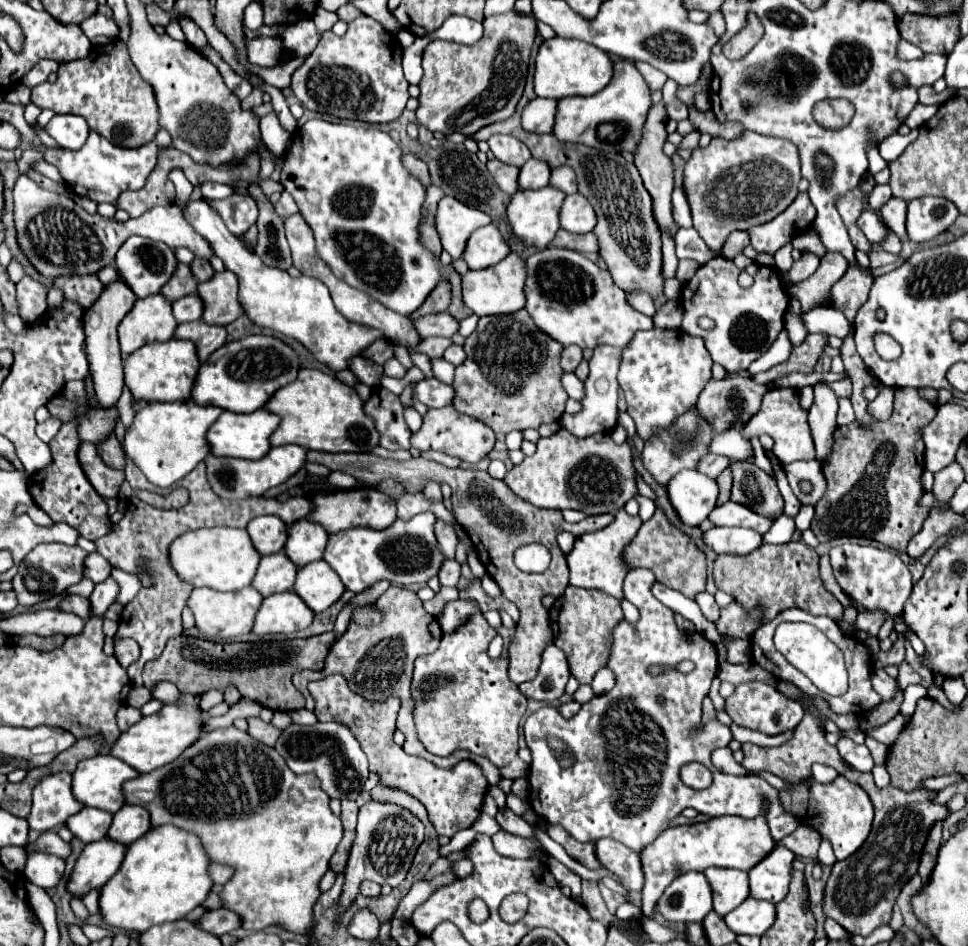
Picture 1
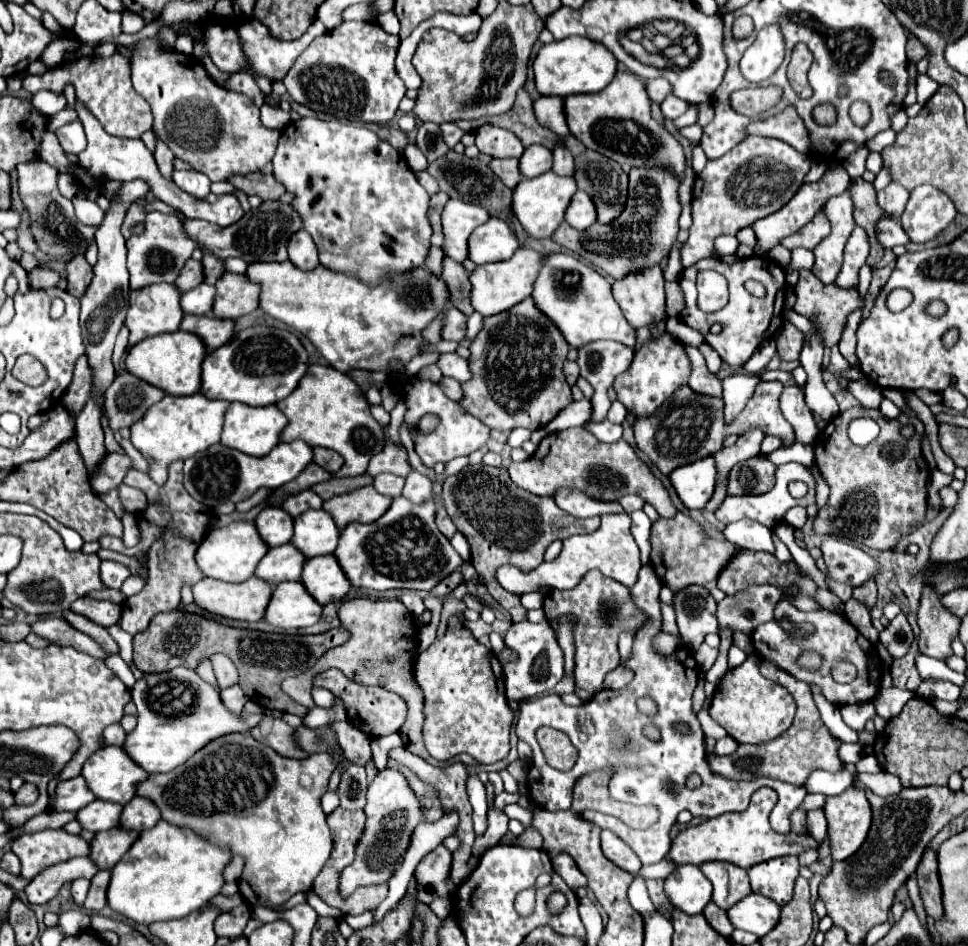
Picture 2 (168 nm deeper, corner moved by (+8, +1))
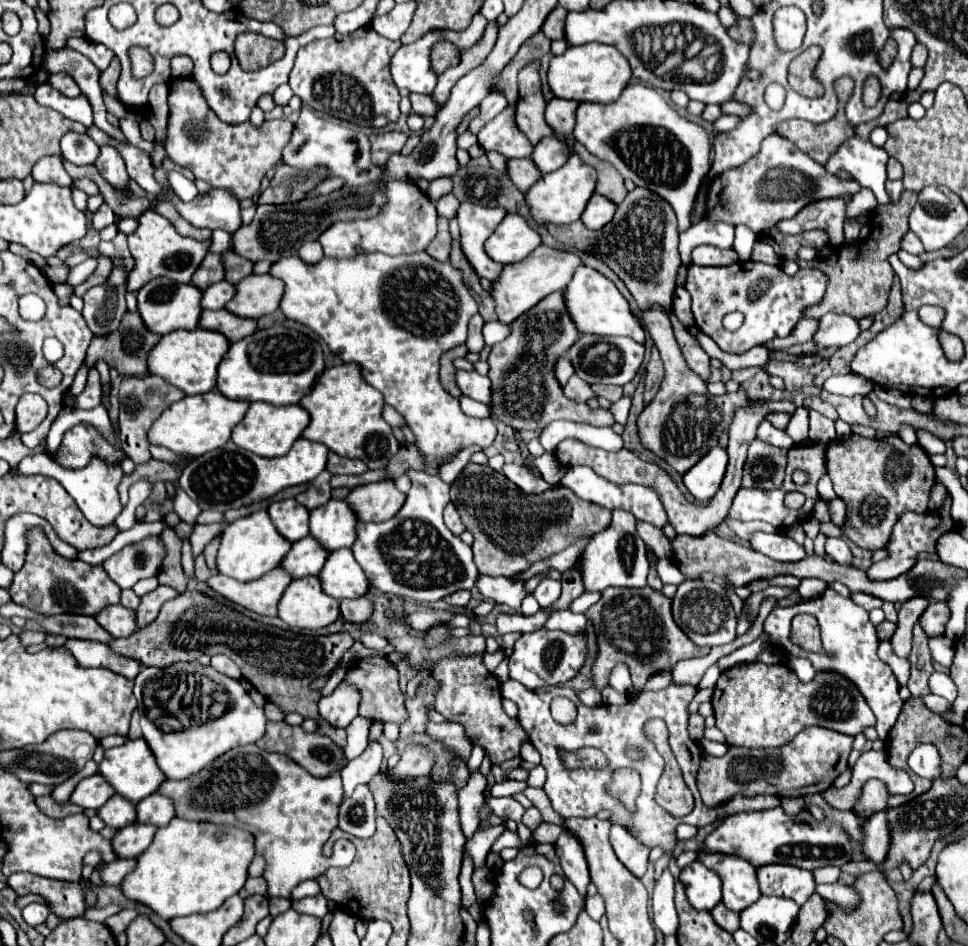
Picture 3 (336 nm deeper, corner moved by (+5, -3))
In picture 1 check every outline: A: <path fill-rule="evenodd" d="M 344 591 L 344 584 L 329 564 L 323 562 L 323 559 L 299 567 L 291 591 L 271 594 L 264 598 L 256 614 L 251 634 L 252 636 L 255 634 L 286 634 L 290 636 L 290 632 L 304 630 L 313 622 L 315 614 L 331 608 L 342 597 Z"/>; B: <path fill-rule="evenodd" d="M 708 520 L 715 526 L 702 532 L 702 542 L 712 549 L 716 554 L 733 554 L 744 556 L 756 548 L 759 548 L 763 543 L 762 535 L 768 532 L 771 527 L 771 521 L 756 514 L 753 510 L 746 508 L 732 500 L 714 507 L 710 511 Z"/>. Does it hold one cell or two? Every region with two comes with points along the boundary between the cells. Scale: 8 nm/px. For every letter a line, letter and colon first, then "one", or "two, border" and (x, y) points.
A: two, border (291, 591), (303, 602), (315, 613)
B: two, border (715, 527), (748, 527), (761, 535)

